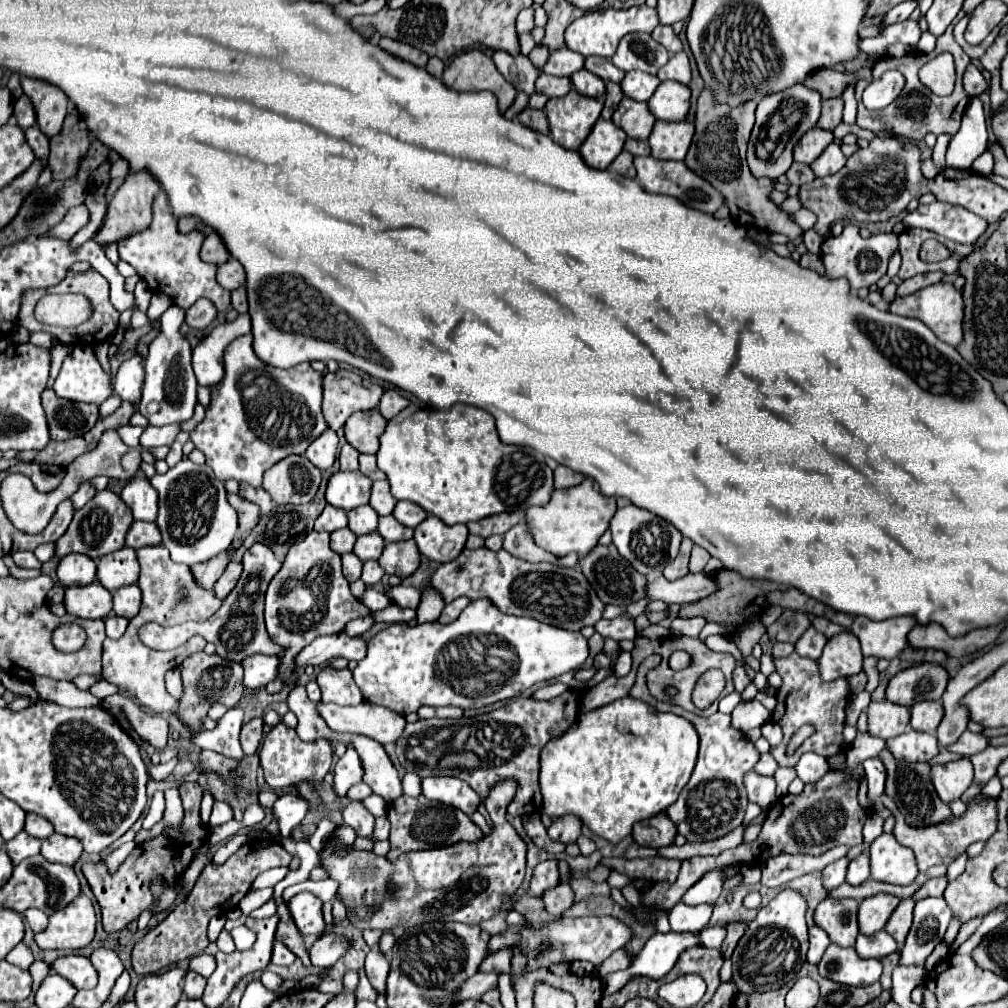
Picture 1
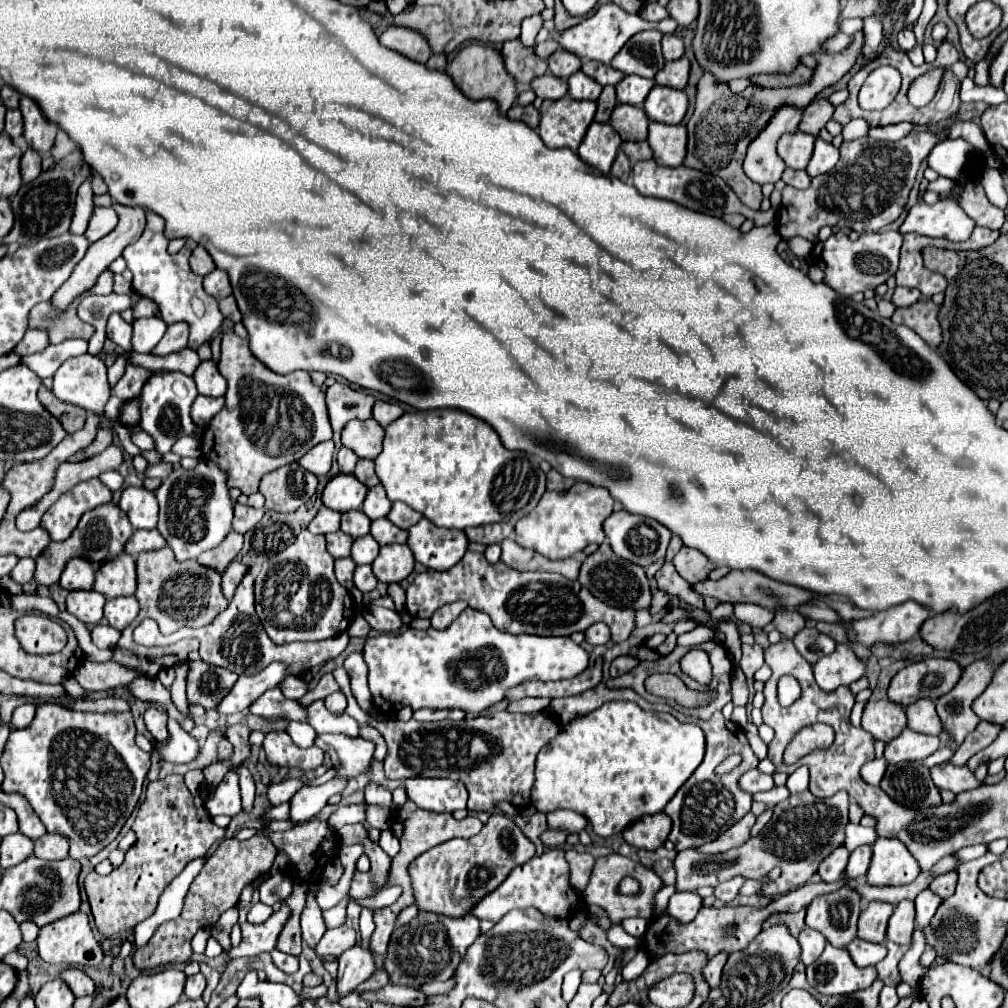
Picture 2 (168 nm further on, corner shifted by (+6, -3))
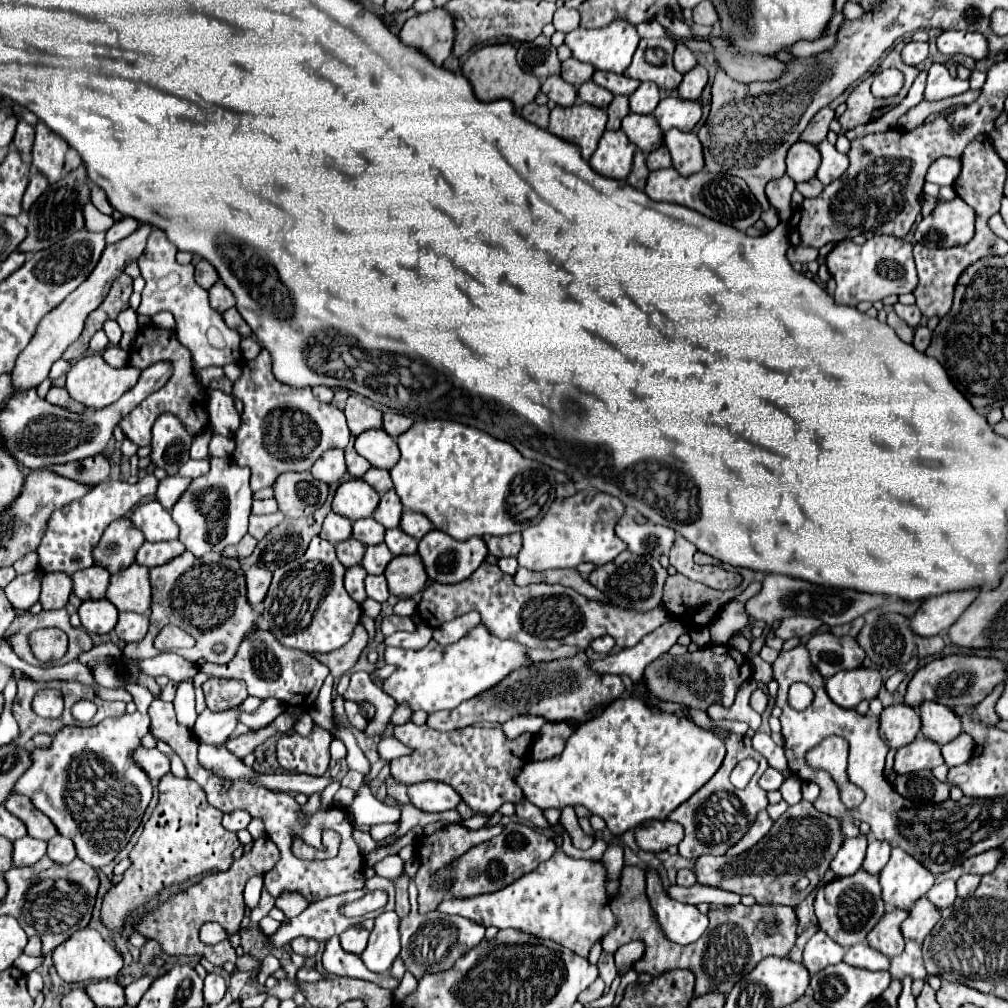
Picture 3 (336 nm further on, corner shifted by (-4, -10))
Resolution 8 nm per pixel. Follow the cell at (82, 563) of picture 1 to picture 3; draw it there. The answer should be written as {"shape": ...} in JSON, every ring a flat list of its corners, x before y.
{"shape":[[91,565,81,569,79,573,71,575,73,579,73,593,81,599,103,599,109,587,109,571,101,565]]}

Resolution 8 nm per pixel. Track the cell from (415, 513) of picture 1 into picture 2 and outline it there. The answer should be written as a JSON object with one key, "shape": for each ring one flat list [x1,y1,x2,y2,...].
{"shape":[[395,502,393,504,393,508,391,508,391,512,387,514,387,518,397,526,397,528,403,528,403,530,407,530,409,526,413,526,413,524,417,524,423,516,419,514,419,512,415,512,413,508,409,508,409,506,405,506,403,502]]}

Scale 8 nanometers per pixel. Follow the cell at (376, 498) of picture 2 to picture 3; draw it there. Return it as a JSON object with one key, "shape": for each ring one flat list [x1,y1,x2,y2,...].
{"shape":[[391,489,391,491,387,491,387,493,381,497,381,503,379,503,379,507,375,509,373,519,375,519,377,523,381,523,385,529,391,529,391,527,399,527,401,515,403,515,403,505,401,505,397,493]]}

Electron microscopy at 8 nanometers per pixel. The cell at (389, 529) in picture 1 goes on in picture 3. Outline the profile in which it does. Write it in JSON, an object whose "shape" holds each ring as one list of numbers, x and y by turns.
{"shape":[[399,527,385,531,385,545,393,555,411,555,417,553,417,539,403,533]]}

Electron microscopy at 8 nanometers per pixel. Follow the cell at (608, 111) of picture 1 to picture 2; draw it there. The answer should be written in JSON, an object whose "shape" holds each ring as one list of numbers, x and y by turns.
{"shape":[[603,86,603,92,597,100,597,114,595,114,595,122,609,122,609,116,613,112,613,108,617,106,617,96,615,96,615,88,613,86]]}

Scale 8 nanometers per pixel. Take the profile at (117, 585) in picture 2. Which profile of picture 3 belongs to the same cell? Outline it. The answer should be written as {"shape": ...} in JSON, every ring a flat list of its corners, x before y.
{"shape":[[133,563,131,567,115,573,107,589,107,599,119,611,149,613,149,605,151,605,149,569]]}

